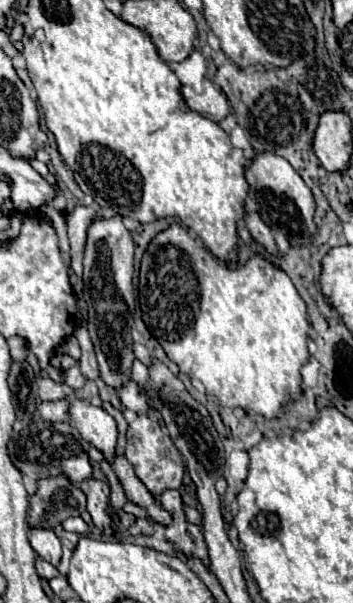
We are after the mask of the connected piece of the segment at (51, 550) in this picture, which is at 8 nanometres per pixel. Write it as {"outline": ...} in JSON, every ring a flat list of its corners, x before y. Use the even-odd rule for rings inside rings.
{"outline":[[34,528,34,530,30,530,28,538,30,538,30,544,34,546,34,550,38,552,38,556,42,560,50,562,52,566,58,566,60,564,62,546,60,546,60,540,58,540,58,536,54,532]]}

